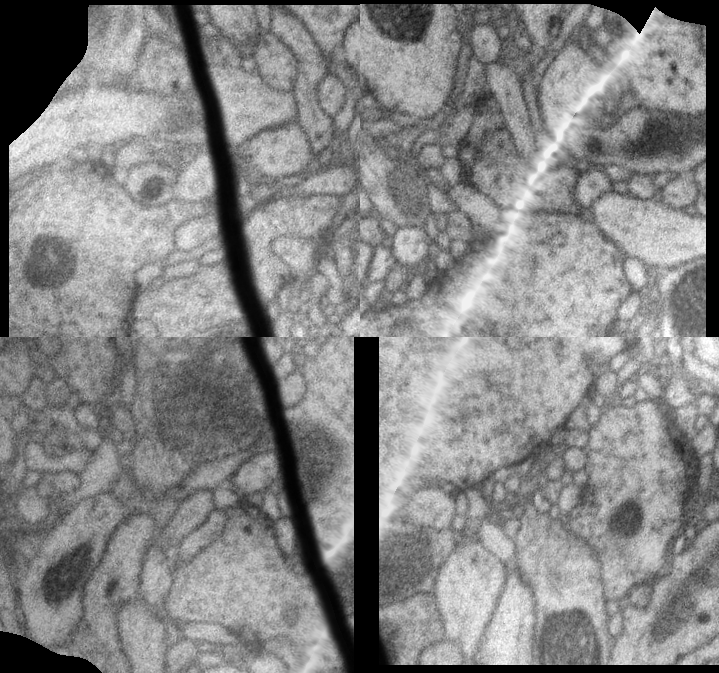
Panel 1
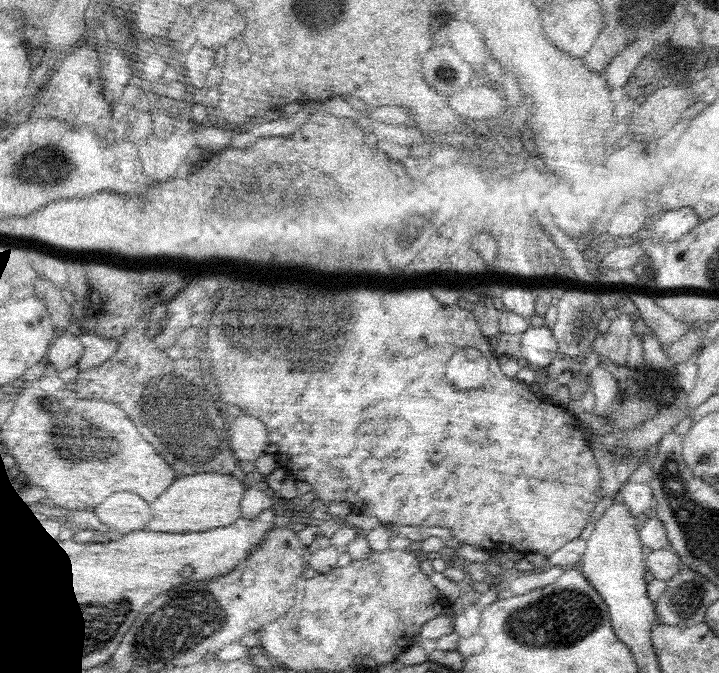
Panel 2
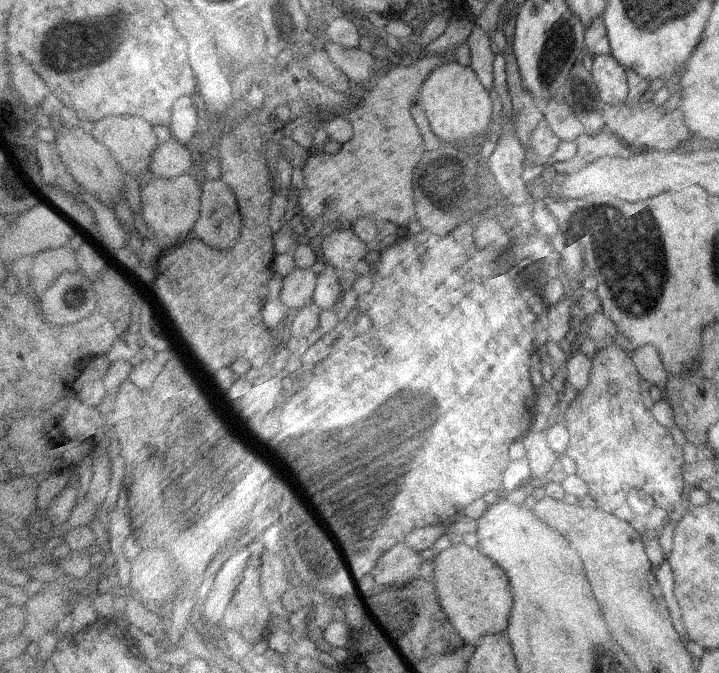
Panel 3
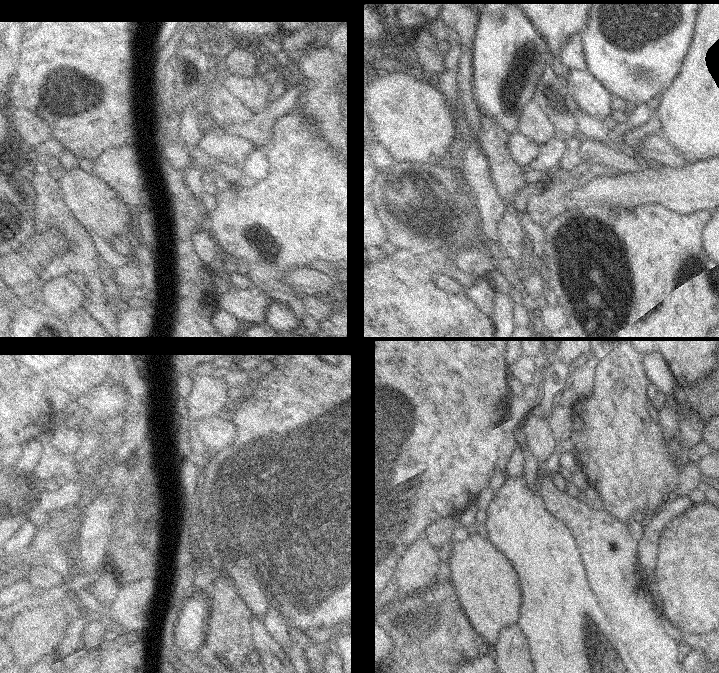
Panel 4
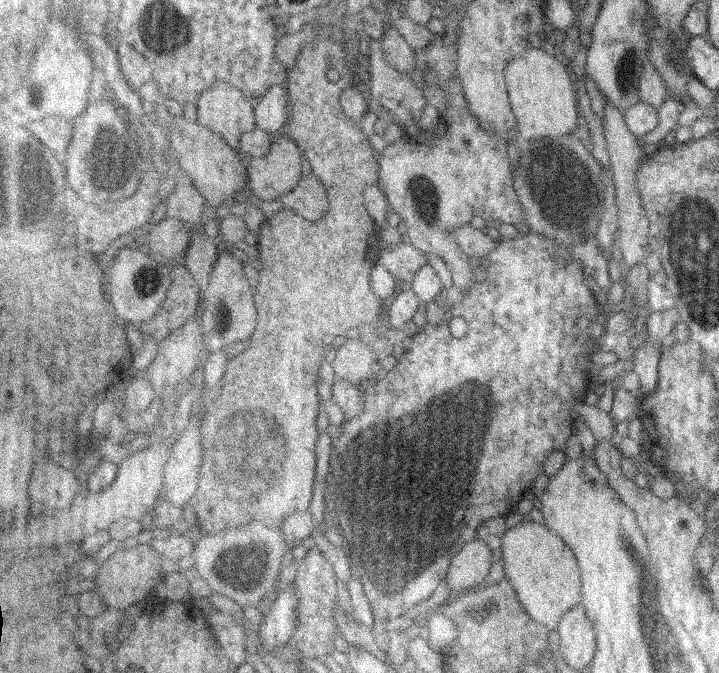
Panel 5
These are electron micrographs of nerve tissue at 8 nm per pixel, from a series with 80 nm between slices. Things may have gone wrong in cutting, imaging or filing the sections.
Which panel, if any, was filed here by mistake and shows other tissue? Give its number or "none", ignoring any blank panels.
none

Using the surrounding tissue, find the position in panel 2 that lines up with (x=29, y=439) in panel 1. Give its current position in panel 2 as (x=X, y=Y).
(x=163, y=61)

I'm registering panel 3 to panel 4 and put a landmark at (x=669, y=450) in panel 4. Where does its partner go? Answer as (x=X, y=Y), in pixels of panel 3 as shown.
(x=673, y=453)

